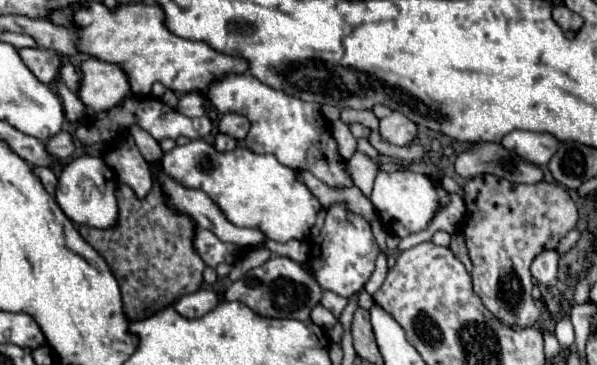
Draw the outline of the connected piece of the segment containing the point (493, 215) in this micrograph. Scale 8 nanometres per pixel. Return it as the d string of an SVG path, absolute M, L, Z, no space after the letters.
M486 174L486 178L470 178L464 184L464 192L468 208L464 236L474 264L472 280L476 294L482 298L484 306L510 328L526 328L542 320L548 332L554 332L546 304L532 298L534 284L530 264L540 252L554 250L558 240L576 226L578 210L572 198L558 184L516 184L492 174Z

